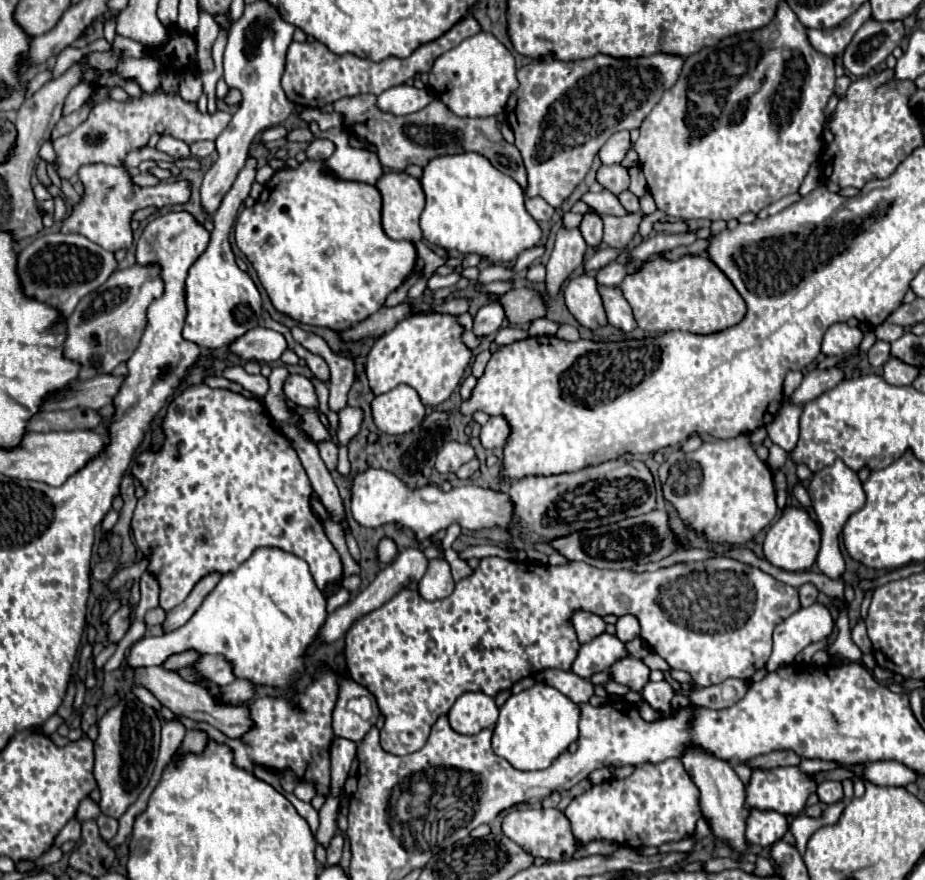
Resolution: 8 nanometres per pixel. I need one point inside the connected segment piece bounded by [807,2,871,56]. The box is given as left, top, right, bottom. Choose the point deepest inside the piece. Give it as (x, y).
(831, 42)

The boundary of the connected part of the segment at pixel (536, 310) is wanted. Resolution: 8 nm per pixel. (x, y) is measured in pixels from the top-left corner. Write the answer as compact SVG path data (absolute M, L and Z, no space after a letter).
M513 288L501 294L497 302L503 306L505 316L511 324L529 324L531 320L545 316L545 304L541 296L529 288L521 288L521 290Z

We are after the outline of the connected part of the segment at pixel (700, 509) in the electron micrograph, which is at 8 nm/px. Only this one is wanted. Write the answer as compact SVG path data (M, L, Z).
M739 434L727 440L711 440L693 452L673 450L659 468L663 494L677 508L683 522L695 530L701 530L711 542L731 542L731 544L743 544L751 540L775 518L777 504L771 476L773 474L769 466L757 458L749 442L749 434Z

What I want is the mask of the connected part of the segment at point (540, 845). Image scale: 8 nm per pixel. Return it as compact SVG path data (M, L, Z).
M515 808L503 820L503 834L519 844L533 858L543 858L551 862L567 862L577 852L577 838L571 832L571 822L557 808Z

